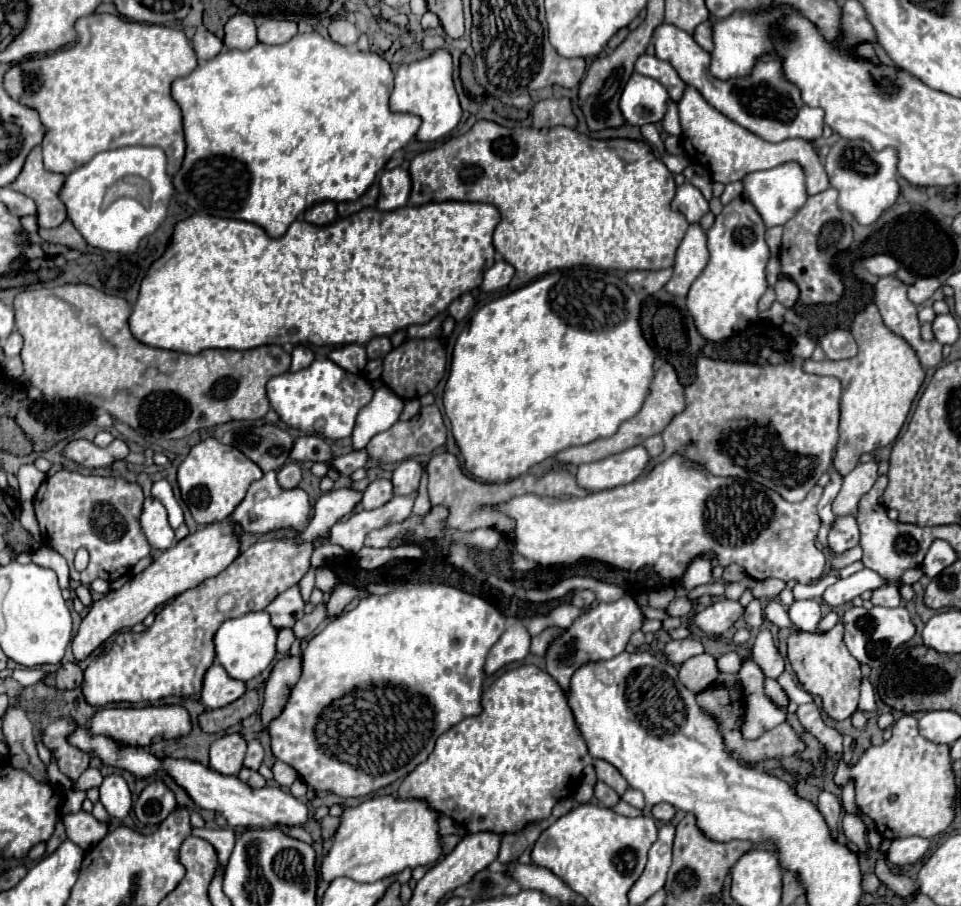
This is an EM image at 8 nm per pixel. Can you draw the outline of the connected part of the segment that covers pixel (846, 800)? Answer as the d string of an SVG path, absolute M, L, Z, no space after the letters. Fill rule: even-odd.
M847 782L845 786L843 786L843 796L841 796L841 802L843 802L843 806L845 806L845 810L847 812L857 812L861 818L863 818L863 814L857 810L857 806L855 806L855 792L853 792L853 782Z

